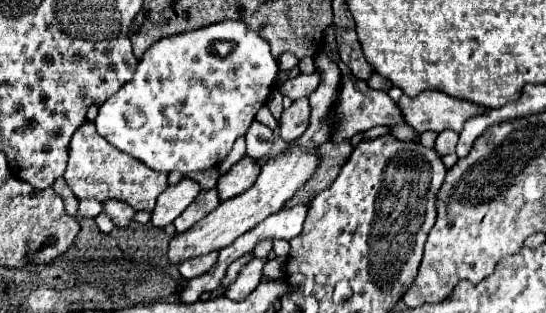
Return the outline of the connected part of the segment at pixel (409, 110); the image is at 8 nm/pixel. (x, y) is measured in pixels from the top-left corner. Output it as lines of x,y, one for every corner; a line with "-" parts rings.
424,91
418,97
402,95
398,103
406,123
414,127
418,135
424,131
442,133
446,129
460,133
464,127
464,121
484,111
482,105
454,99
440,91

